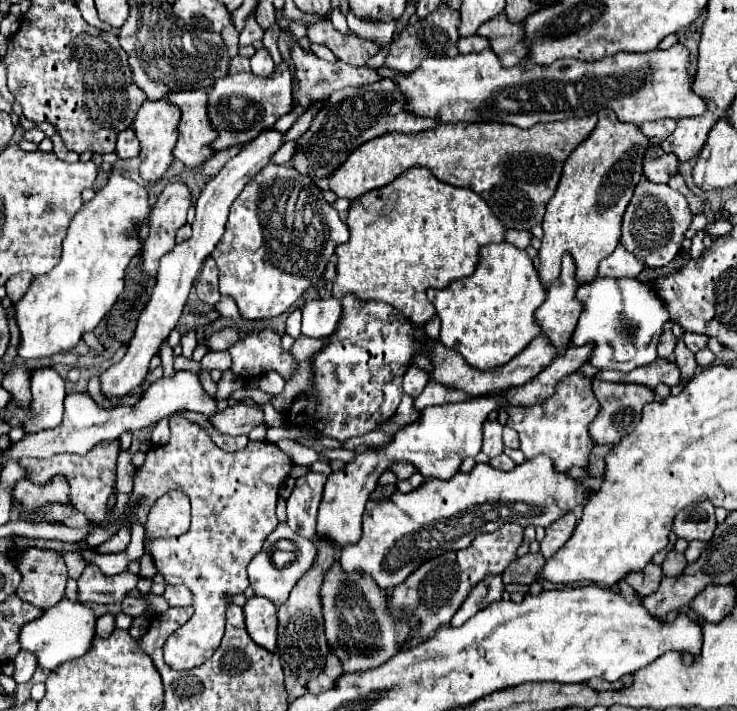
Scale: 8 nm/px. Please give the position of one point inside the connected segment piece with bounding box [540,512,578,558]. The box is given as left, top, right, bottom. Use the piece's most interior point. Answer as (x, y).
(557, 534)

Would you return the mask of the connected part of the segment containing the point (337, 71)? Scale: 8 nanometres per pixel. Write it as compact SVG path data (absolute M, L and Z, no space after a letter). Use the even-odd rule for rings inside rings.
M298 40L294 42L292 46L292 58L294 58L294 64L296 64L296 80L300 82L300 88L298 92L294 94L294 100L300 104L300 106L308 106L308 98L328 98L332 92L340 90L340 88L346 88L346 86L364 86L364 84L374 84L376 80L380 80L382 76L378 74L376 68L368 68L368 66L350 66L350 64L344 64L344 62L324 62L320 60L316 54L306 54Z

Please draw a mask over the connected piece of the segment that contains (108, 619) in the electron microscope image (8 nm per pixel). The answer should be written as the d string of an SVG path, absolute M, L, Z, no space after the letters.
M104 614L102 618L98 618L96 622L96 636L98 638L108 638L114 630L114 616L112 614Z

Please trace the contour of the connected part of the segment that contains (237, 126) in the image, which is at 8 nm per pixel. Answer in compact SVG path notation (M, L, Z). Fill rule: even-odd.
M282 62L276 66L272 78L256 78L252 72L230 74L214 82L208 92L208 118L212 128L218 132L212 142L212 150L220 152L230 146L242 146L254 140L260 132L274 126L280 116L292 108L292 76L288 66Z

